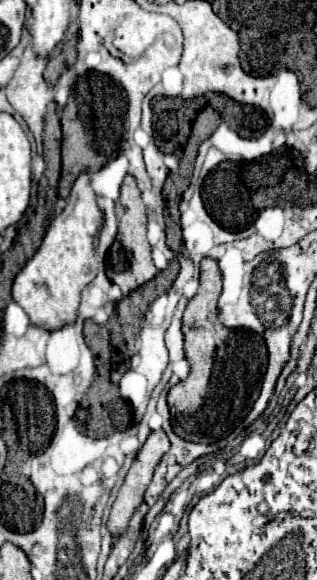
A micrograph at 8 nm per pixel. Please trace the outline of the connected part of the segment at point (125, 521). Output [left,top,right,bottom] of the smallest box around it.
[107,430,171,536]

